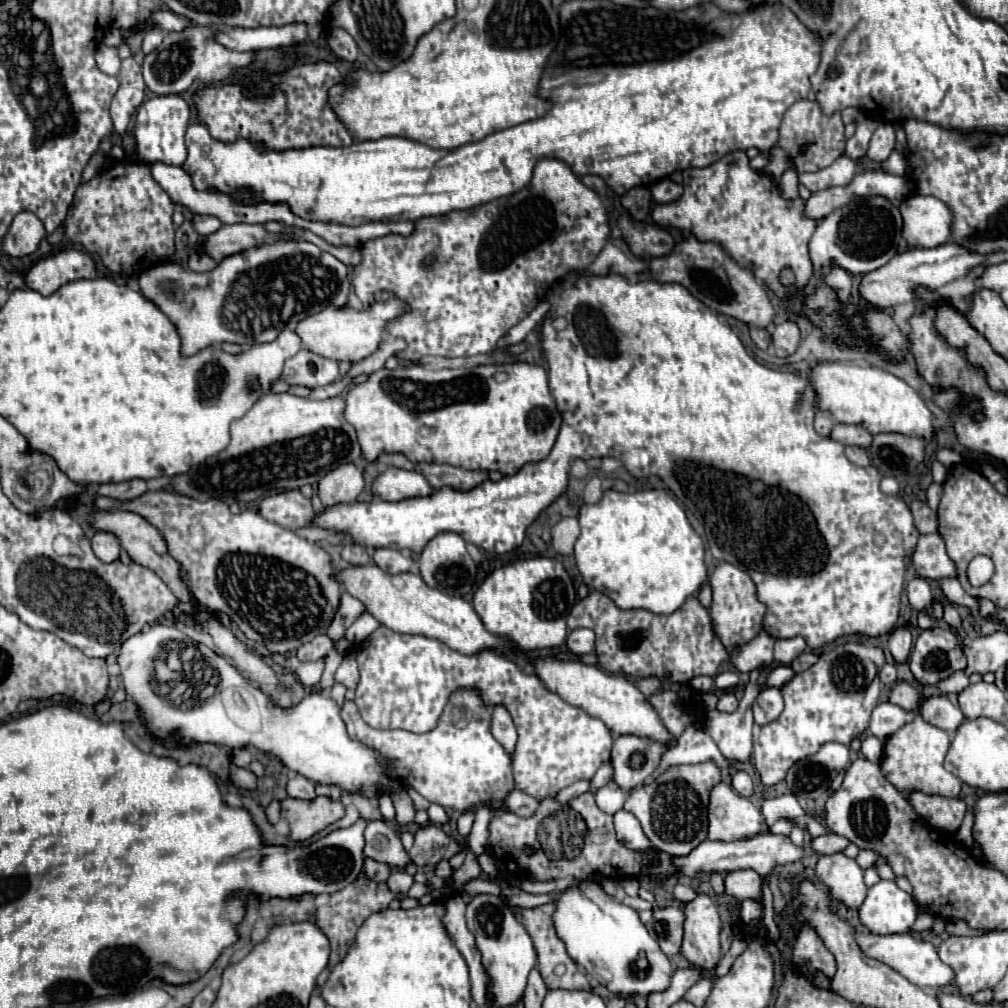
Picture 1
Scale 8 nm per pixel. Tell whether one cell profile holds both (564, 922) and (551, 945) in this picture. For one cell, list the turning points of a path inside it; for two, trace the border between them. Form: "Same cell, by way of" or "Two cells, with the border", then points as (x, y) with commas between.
Two cells, with the border (555, 902), (552, 919), (556, 933), (565, 943), (568, 955), (578, 964), (581, 970), (585, 970), (585, 974), (591, 980)

